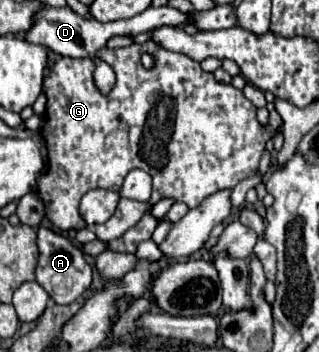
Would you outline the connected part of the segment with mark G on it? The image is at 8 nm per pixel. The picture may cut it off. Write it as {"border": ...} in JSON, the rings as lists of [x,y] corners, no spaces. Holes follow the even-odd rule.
{"border":[[[154,41],[120,49],[104,47],[96,53],[96,57],[106,61],[116,73],[116,83],[108,95],[100,93],[94,83],[96,65],[92,59],[62,57],[54,63],[44,79],[48,105],[46,121],[40,133],[46,139],[50,167],[48,173],[38,179],[38,187],[40,199],[46,205],[46,217],[52,221],[54,227],[62,231],[80,231],[84,227],[82,217],[78,217],[78,203],[82,195],[90,189],[120,191],[126,175],[132,169],[142,169],[152,177],[150,203],[120,199],[114,217],[110,217],[110,221],[104,225],[96,225],[96,235],[102,241],[122,237],[132,225],[136,225],[136,221],[140,221],[150,205],[158,203],[164,197],[172,197],[174,201],[182,201],[188,207],[196,207],[212,193],[232,189],[236,183],[258,171],[260,157],[266,151],[266,143],[274,135],[274,131],[258,123],[256,107],[242,95],[242,91],[232,85],[214,81],[212,73],[202,71],[198,61],[184,57],[184,53],[172,53]],[[142,53],[152,53],[156,57],[154,69],[148,71],[142,67]]]}

